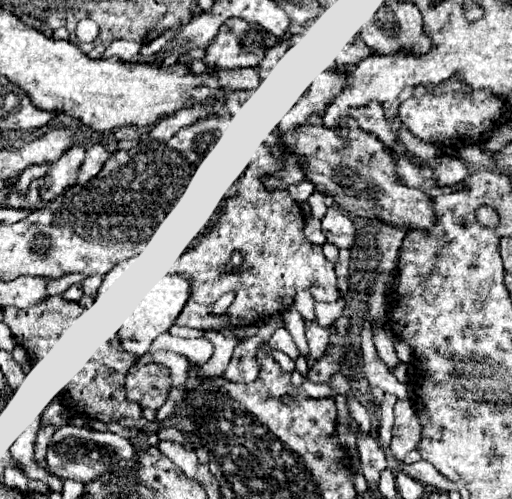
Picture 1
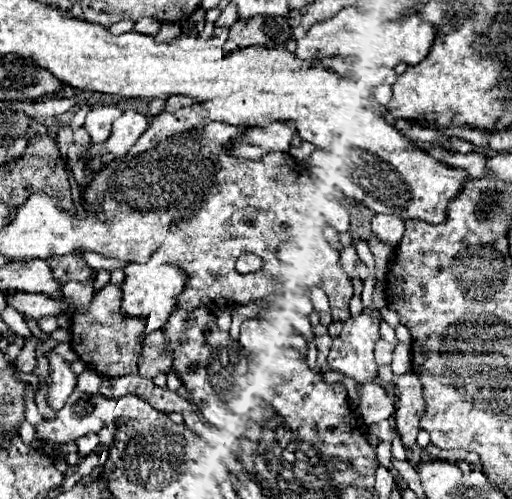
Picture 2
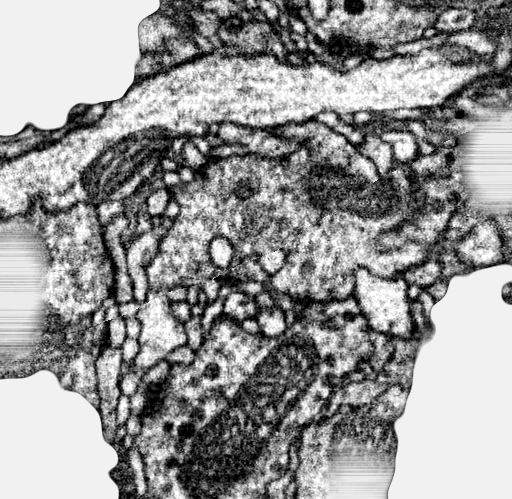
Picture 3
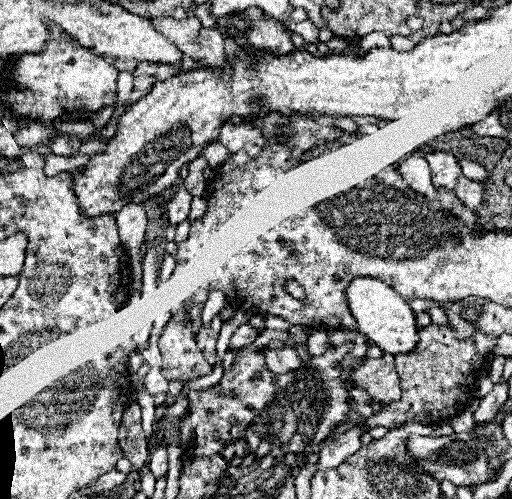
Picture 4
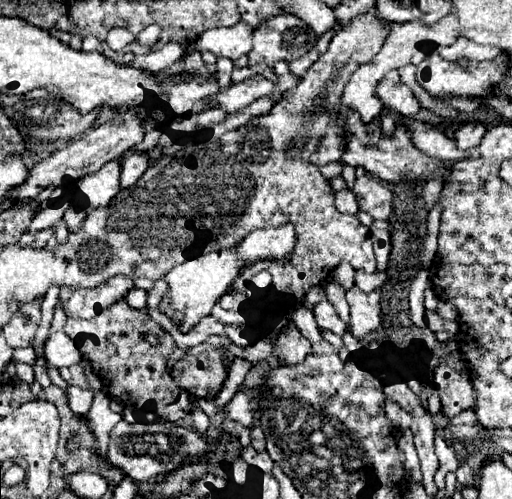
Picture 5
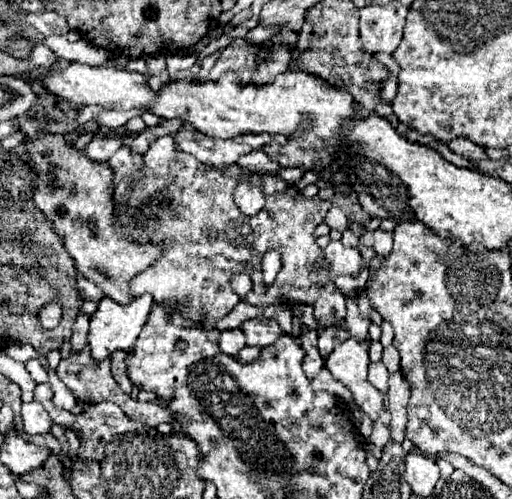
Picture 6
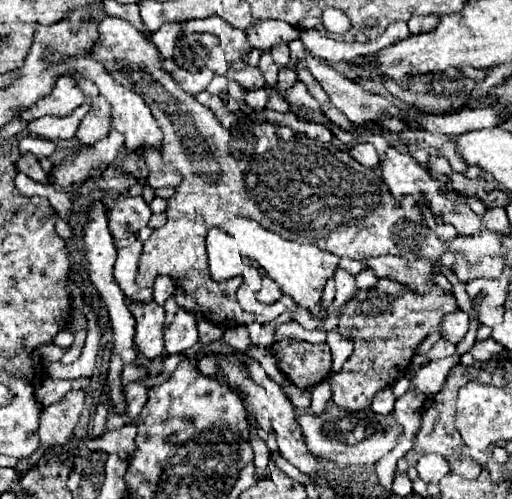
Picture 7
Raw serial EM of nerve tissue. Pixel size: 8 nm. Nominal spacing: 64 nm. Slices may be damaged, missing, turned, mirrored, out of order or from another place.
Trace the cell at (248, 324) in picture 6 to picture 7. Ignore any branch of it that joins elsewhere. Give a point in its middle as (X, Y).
(179, 338)

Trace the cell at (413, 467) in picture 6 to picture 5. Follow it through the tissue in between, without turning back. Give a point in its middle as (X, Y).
(499, 490)

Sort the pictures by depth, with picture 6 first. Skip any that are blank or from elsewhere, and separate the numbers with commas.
6, 3, 2, 4, 1, 5, 7

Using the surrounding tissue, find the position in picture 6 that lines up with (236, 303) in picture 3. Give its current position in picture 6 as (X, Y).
(273, 326)

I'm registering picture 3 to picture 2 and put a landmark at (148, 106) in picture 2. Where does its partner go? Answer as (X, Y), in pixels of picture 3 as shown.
(359, 129)

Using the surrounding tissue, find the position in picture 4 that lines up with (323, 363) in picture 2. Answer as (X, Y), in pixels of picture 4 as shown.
(209, 370)

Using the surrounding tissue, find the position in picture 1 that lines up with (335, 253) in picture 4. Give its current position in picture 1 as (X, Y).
(195, 256)

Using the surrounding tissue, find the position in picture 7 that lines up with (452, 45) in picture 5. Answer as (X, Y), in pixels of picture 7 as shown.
(41, 72)

